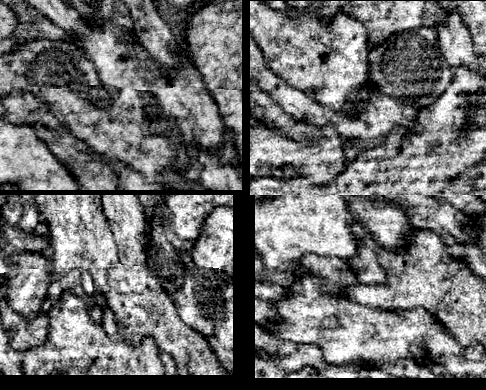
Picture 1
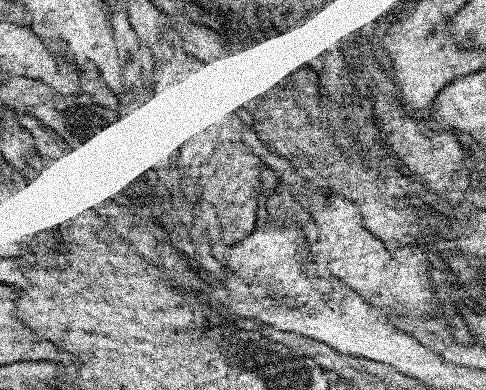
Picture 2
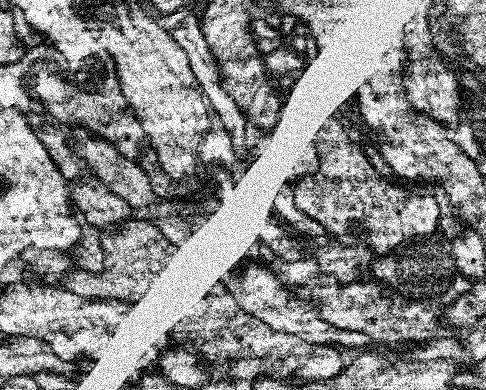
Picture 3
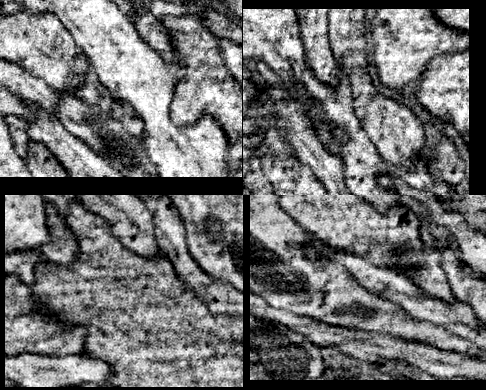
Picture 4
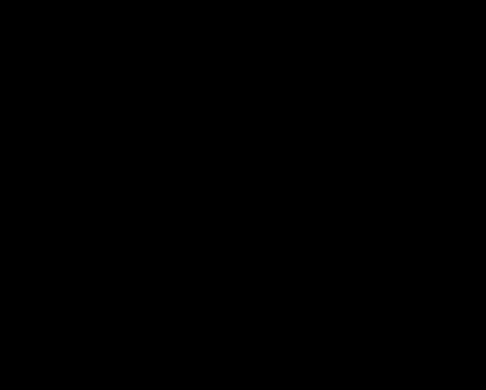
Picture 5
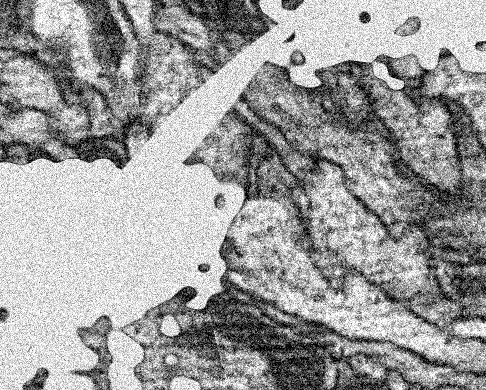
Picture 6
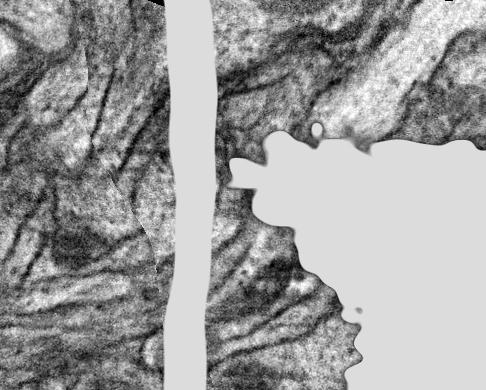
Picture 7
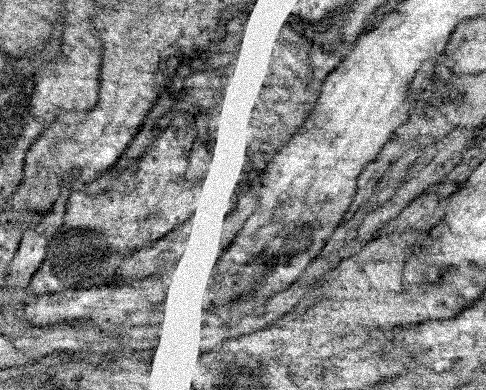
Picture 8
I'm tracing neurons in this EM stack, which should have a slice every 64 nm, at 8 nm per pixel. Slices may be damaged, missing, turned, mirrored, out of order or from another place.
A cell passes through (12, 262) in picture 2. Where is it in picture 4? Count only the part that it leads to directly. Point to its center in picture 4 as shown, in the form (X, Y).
(22, 264)

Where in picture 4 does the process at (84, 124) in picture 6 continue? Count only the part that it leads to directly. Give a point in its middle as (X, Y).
(37, 42)

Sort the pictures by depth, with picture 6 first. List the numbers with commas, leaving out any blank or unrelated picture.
6, 2, 4, 7, 8, 3, 1

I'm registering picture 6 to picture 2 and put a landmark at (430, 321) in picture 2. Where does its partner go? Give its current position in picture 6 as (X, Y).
(426, 295)

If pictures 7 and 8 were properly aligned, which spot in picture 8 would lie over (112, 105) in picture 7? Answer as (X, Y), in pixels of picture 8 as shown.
(112, 79)

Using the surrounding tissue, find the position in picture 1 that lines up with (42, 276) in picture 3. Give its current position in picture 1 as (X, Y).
(307, 280)

